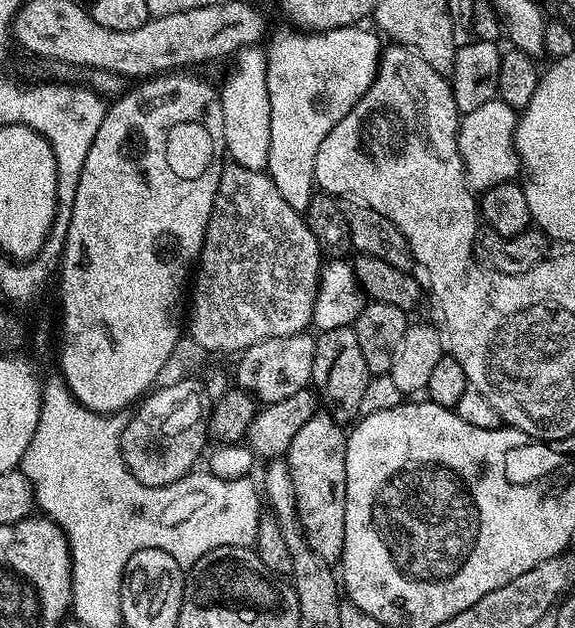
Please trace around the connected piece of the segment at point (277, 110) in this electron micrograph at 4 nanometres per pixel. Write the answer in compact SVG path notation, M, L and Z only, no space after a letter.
M362 24L330 29L324 33L309 33L294 27L279 29L270 34L265 45L267 54L267 74L265 87L269 87L269 159L265 170L271 178L273 187L277 187L281 199L289 203L289 207L299 205L309 207L309 199L313 196L315 183L315 156L317 147L325 143L325 135L353 111L353 107L369 91L373 79L379 70L381 56L381 37L378 32L364 27Z

